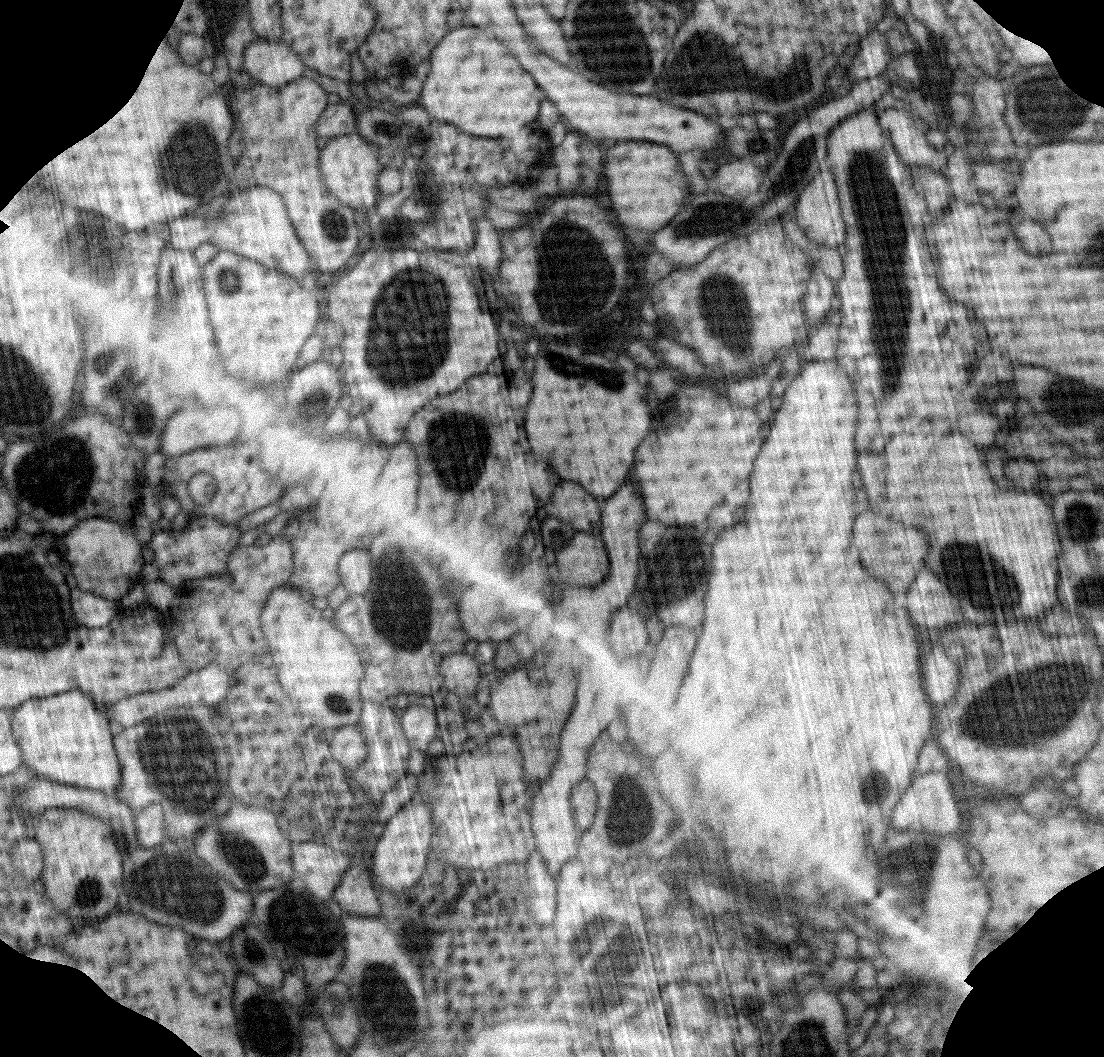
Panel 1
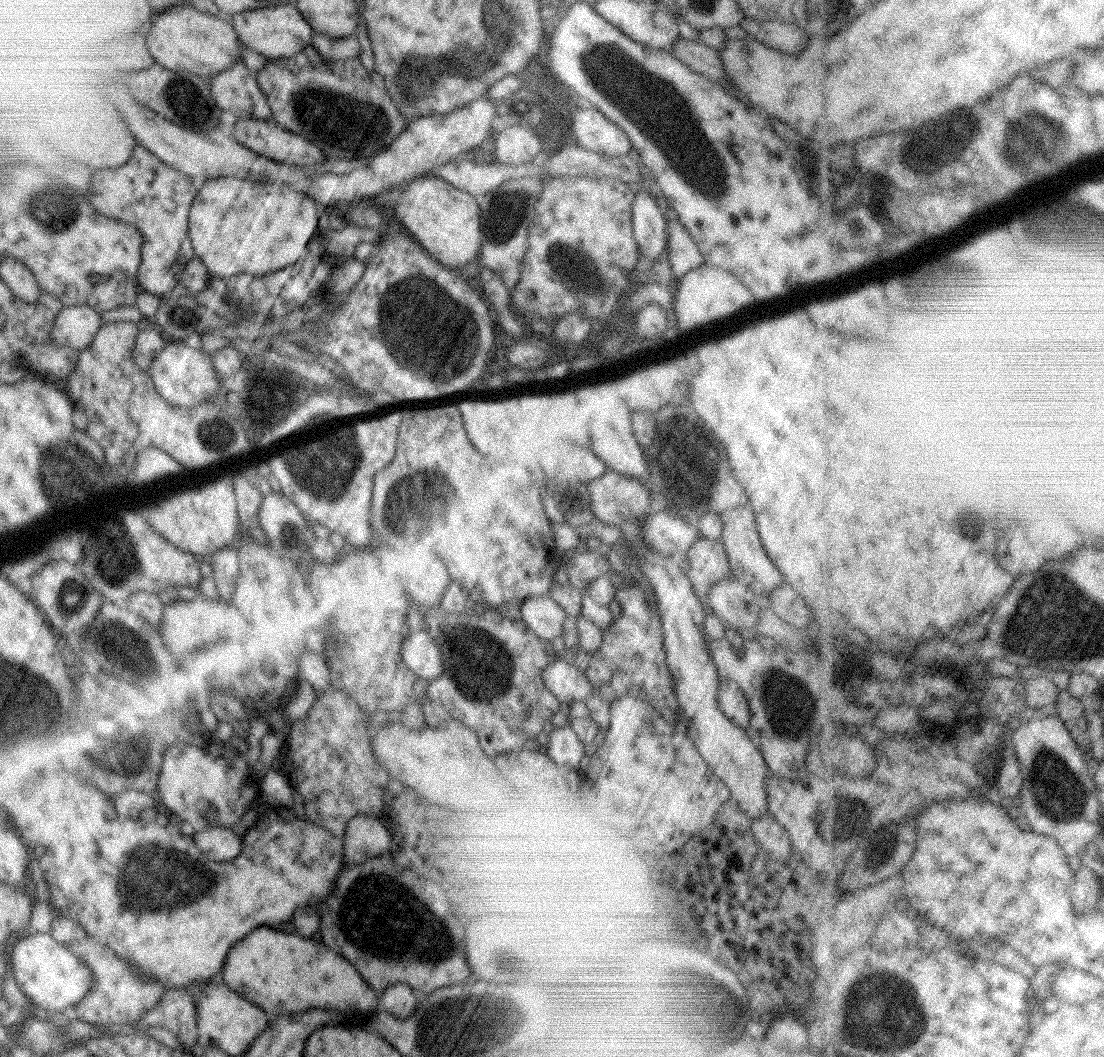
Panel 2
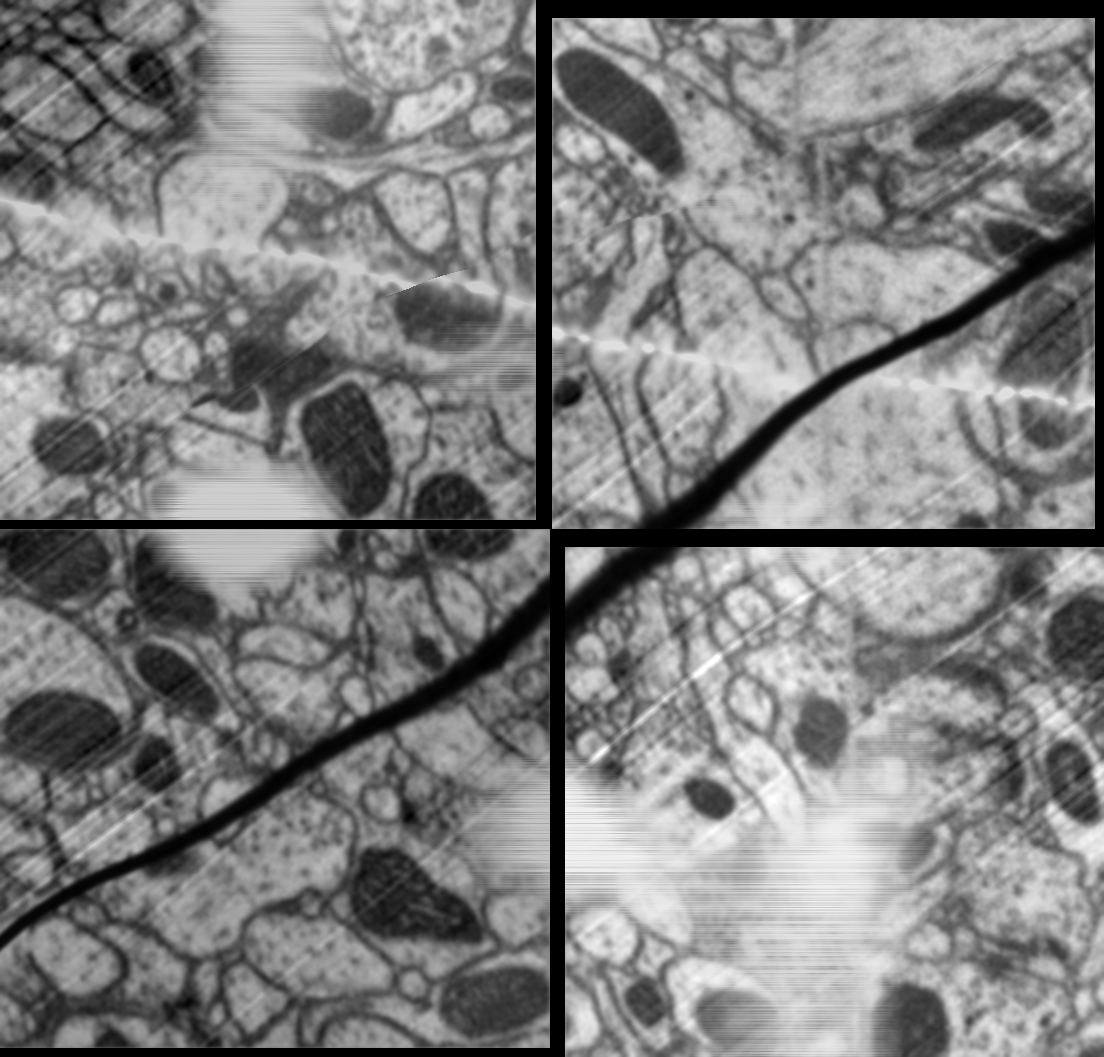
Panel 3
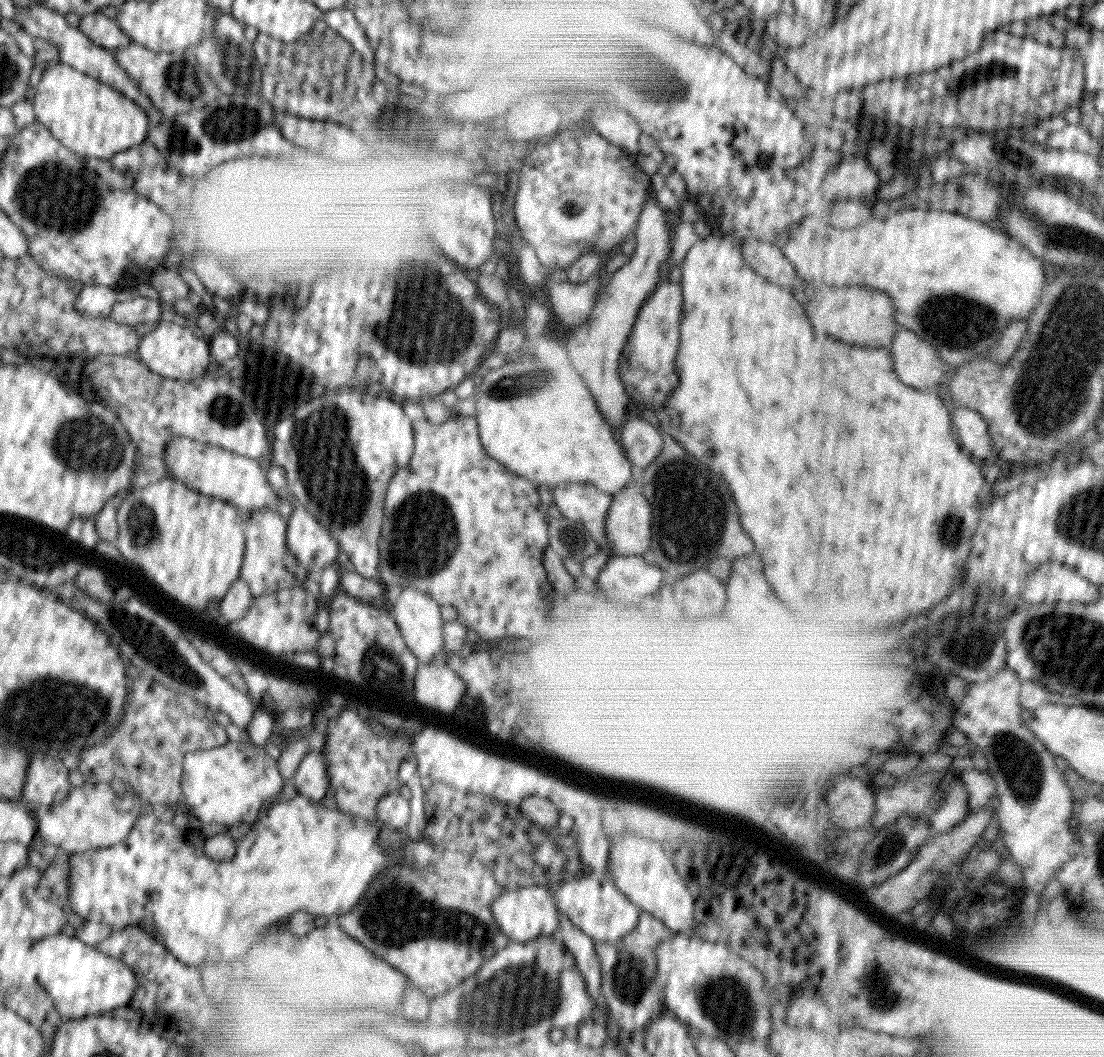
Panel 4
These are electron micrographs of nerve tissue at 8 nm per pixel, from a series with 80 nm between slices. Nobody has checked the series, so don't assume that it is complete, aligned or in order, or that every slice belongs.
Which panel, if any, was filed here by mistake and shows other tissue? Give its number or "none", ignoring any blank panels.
none

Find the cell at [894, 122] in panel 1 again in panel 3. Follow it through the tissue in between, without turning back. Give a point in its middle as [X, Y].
[630, 28]

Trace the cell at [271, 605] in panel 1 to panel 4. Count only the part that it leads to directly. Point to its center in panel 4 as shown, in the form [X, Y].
[462, 754]

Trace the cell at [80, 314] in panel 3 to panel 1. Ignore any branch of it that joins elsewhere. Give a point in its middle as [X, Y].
[271, 64]

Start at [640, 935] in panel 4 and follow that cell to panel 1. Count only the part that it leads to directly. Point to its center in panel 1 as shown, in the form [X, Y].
[356, 893]

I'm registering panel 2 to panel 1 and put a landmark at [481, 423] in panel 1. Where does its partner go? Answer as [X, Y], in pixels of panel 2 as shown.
[430, 474]

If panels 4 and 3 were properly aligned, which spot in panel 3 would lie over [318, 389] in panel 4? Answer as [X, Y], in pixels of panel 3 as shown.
[338, 369]

